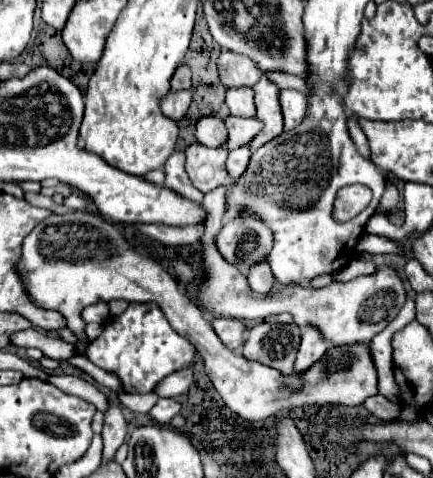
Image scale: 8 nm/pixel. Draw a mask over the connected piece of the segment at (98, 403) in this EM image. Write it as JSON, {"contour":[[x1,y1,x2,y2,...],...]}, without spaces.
{"contour":[[49,375,49,383,59,387,61,391,65,391,69,395,77,395,77,397,93,403,99,411,105,411,105,407,107,407,105,393,99,391,95,385,87,383,85,379,71,377,71,375]]}

